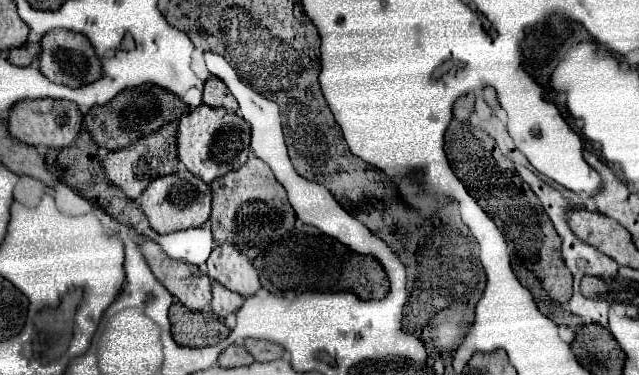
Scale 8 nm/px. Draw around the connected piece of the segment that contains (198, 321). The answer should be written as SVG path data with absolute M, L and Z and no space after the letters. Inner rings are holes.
M175 304L171 312L171 326L173 326L173 336L177 344L183 346L209 346L209 344L219 344L225 340L229 334L221 332L217 334L217 322L221 326L221 320L211 320L209 312L193 312L183 308L183 304Z

